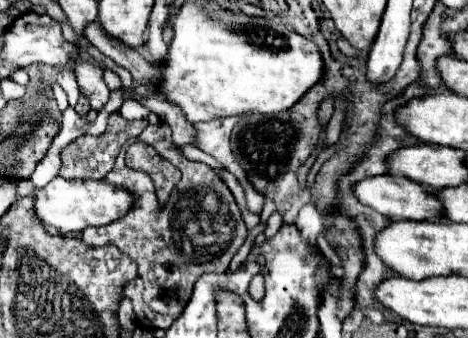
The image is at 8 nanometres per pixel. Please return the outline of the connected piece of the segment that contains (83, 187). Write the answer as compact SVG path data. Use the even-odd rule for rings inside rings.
M53 178L47 186L37 188L31 180L19 180L17 182L17 196L23 196L25 192L33 192L35 198L35 212L45 224L53 224L59 228L61 234L69 232L81 232L87 226L103 226L109 224L121 214L125 214L131 206L131 196L123 188L111 186L105 180L65 180L65 178Z

